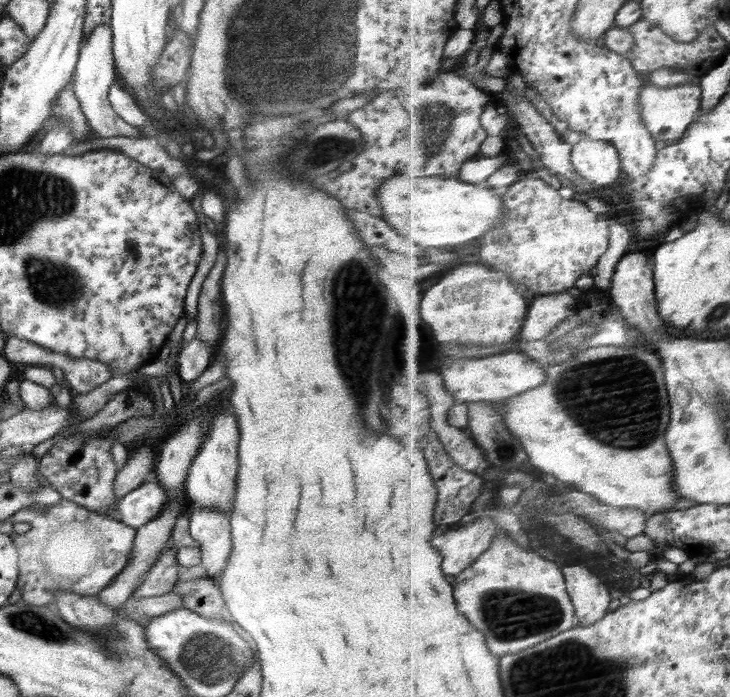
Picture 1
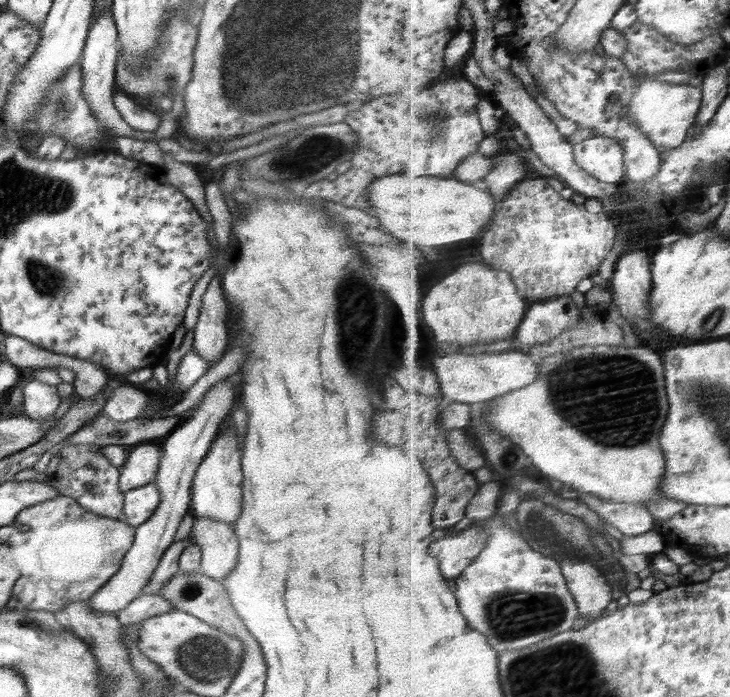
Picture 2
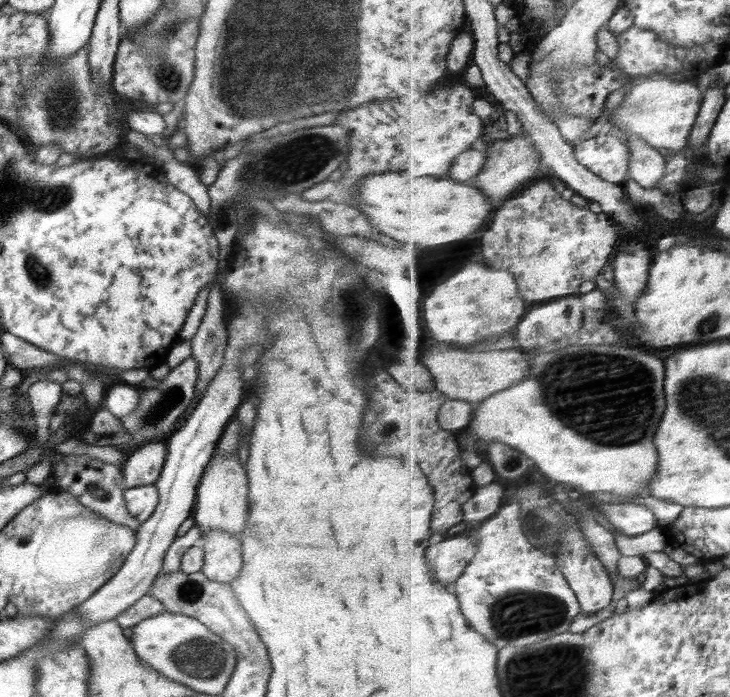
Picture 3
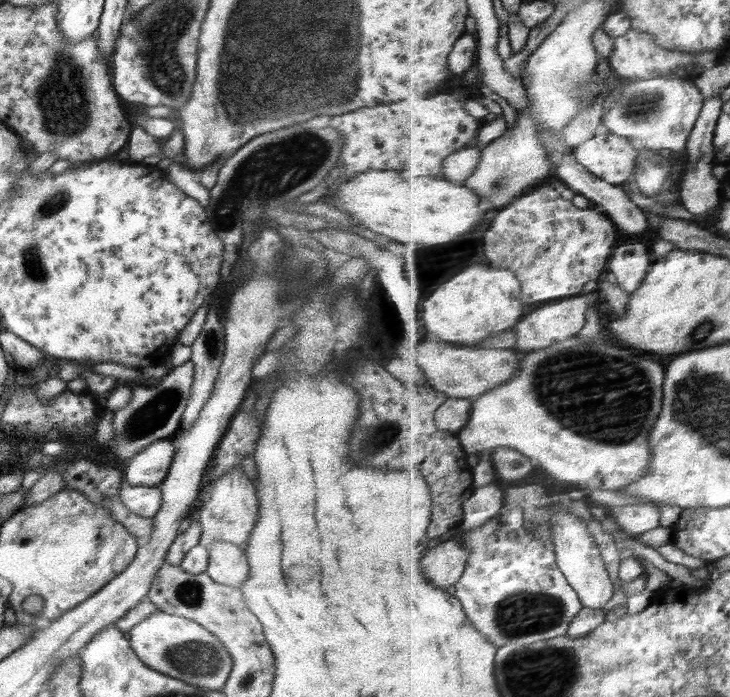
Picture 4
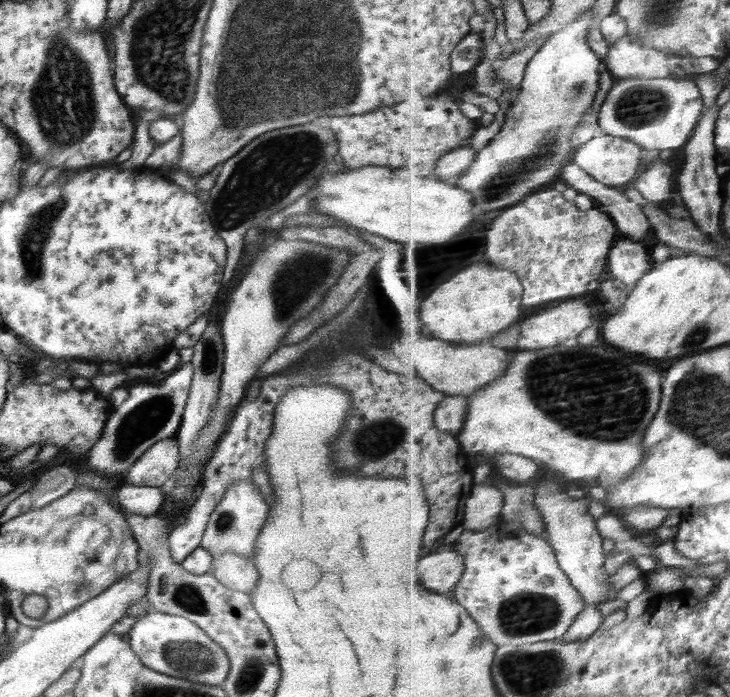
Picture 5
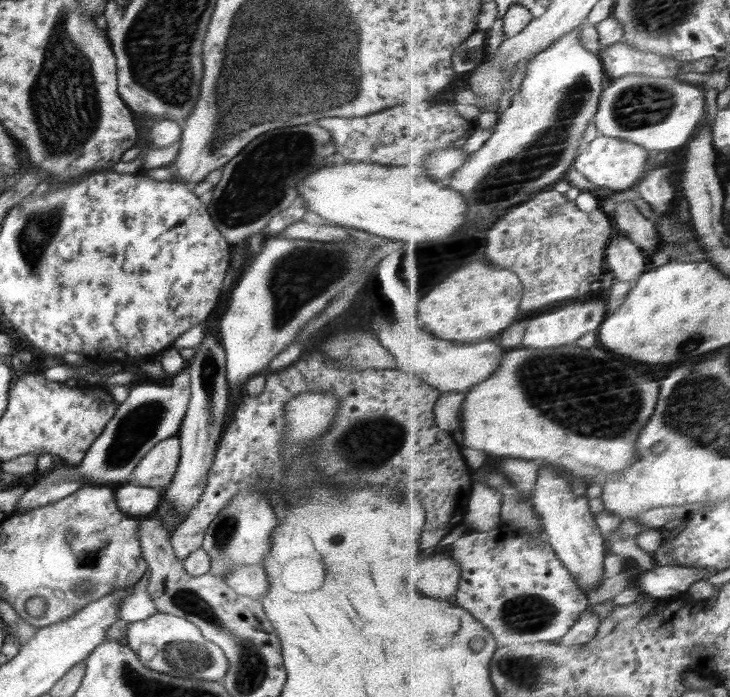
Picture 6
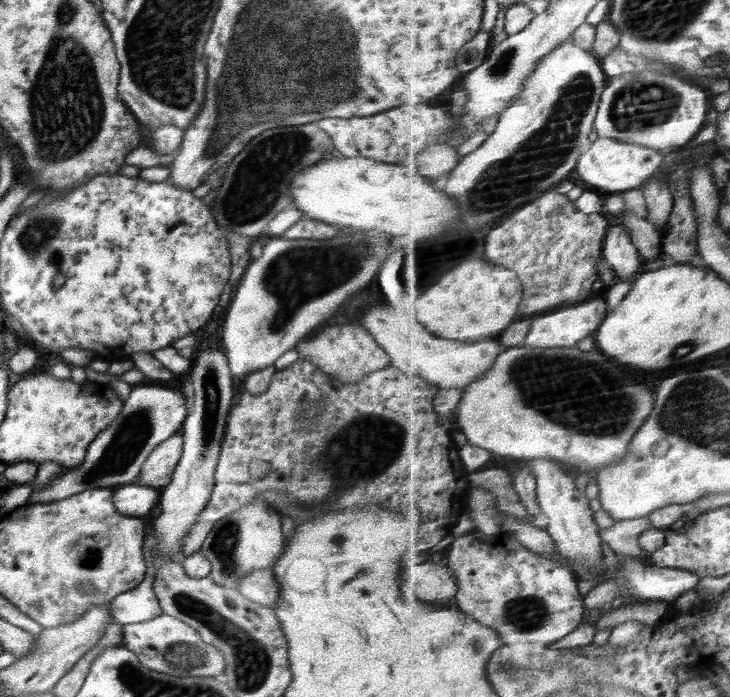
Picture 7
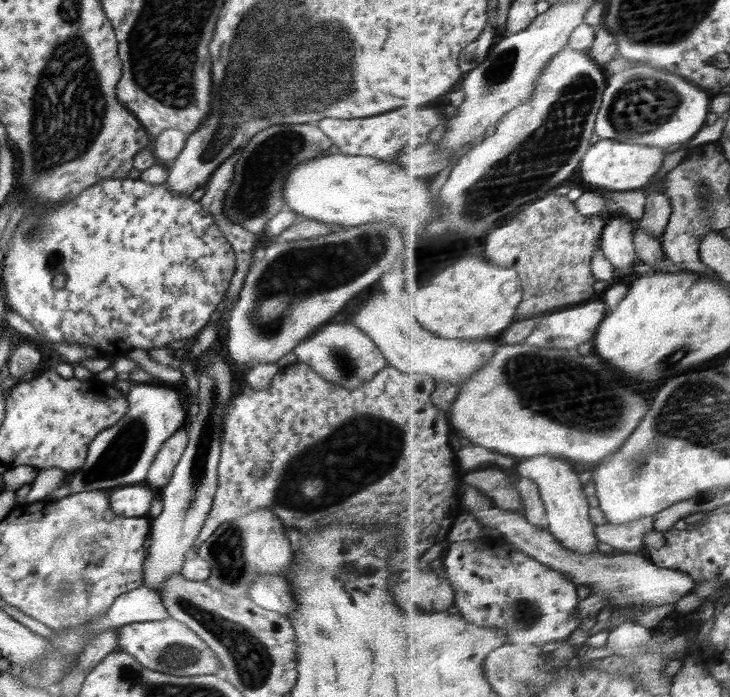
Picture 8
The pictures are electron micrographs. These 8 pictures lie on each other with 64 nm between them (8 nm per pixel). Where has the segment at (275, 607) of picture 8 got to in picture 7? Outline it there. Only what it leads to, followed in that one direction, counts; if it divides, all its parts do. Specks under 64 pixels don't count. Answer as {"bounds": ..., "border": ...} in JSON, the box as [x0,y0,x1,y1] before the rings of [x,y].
{"bounds":[238,568,280,608],"border":[[[269,568],[252,569],[240,577],[238,591],[255,604],[273,608],[278,603],[280,586]]]}

